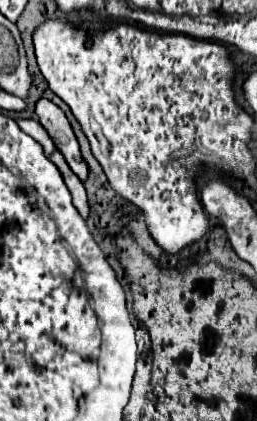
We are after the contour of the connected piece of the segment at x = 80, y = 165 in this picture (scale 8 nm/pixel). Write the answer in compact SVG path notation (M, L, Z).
M41 98L35 106L35 114L37 114L41 126L47 130L47 134L53 138L57 150L63 154L69 168L81 180L85 180L87 178L87 164L81 158L77 138L75 138L75 134L71 130L71 124L69 124L67 116L63 114L63 110L59 106L55 106L51 100Z

